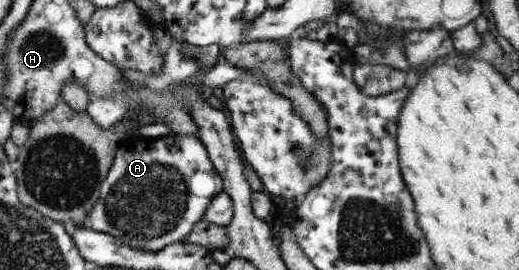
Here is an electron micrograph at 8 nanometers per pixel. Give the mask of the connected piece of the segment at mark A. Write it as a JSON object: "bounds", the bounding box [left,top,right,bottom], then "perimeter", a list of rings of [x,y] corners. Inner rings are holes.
{"bounds":[86,133,222,253],"perimeter":[[[172,133],[162,139],[126,135],[118,144],[108,174],[100,184],[100,196],[86,218],[86,226],[114,236],[120,243],[134,249],[156,253],[166,245],[184,242],[184,237],[204,217],[212,198],[222,189],[222,177],[219,177],[206,144],[200,138]]]}

